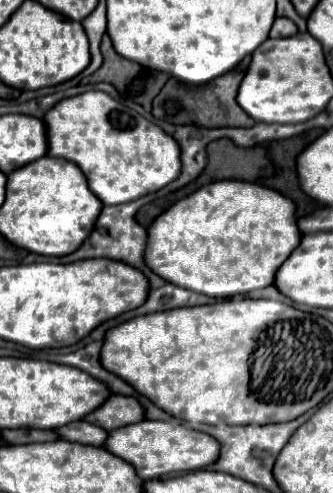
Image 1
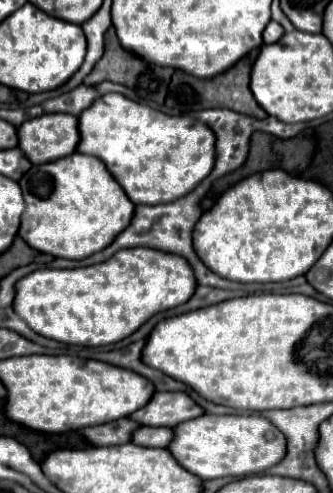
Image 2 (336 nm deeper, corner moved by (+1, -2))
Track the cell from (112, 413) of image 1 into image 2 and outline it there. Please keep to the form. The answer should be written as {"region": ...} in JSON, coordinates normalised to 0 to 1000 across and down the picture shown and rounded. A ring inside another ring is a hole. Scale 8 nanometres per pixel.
{"region":[[[465,797],[459,809],[417,834],[393,842],[393,850],[459,862],[459,866],[526,866],[550,854],[604,846],[616,834],[598,826],[562,797]]]}

